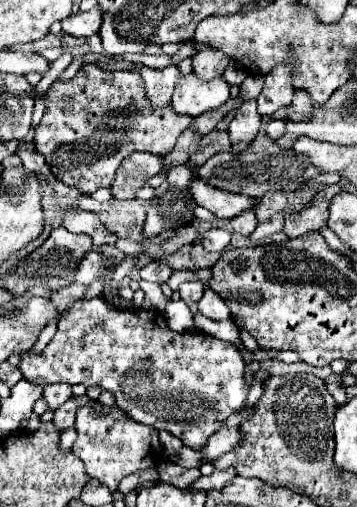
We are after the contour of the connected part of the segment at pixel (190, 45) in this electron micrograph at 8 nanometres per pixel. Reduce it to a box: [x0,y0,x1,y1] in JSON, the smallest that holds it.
[172,40,198,64]

